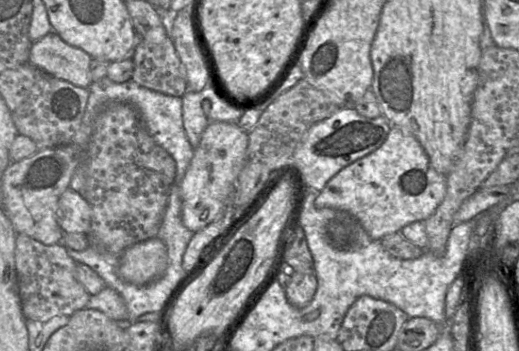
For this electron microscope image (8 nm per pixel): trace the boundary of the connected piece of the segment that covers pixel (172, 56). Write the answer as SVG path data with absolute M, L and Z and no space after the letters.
M170 37L165 38L160 43L138 39L131 59L133 73L130 80L137 85L173 97L182 97L186 93L186 72Z

